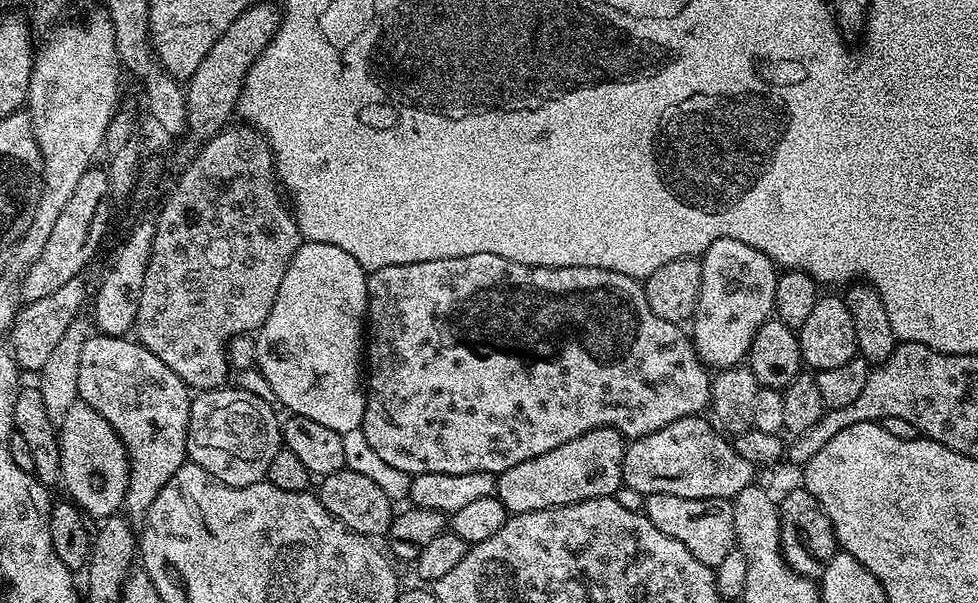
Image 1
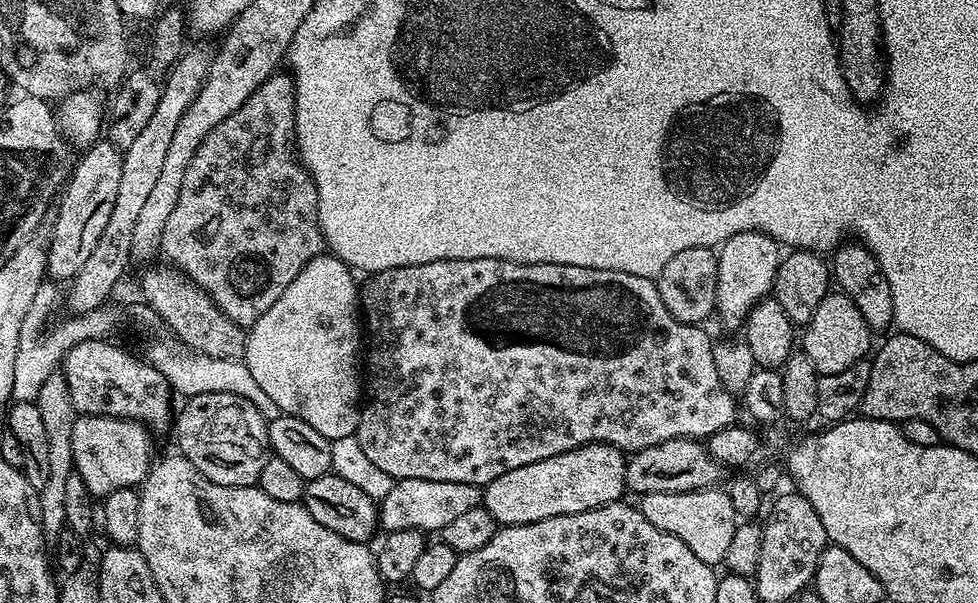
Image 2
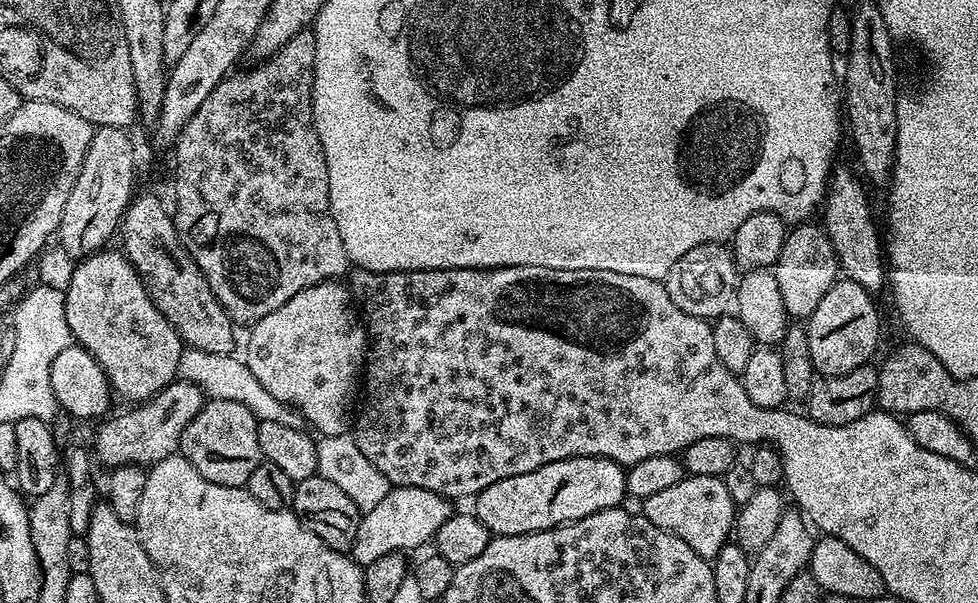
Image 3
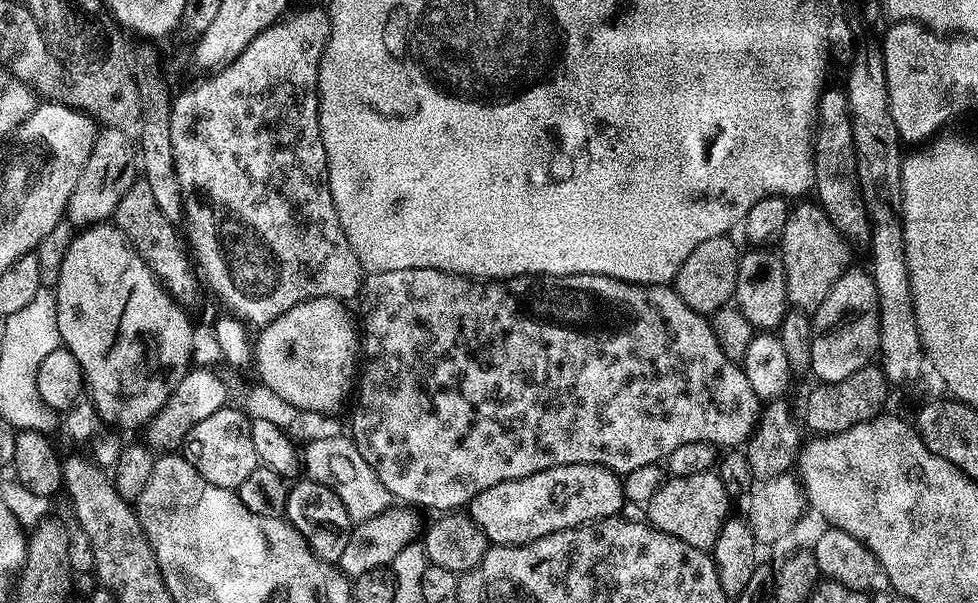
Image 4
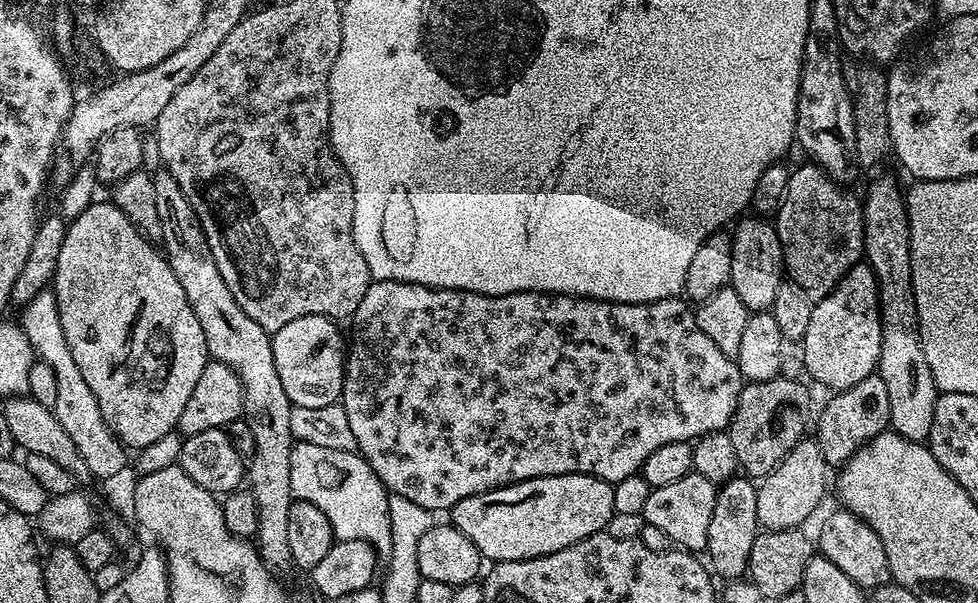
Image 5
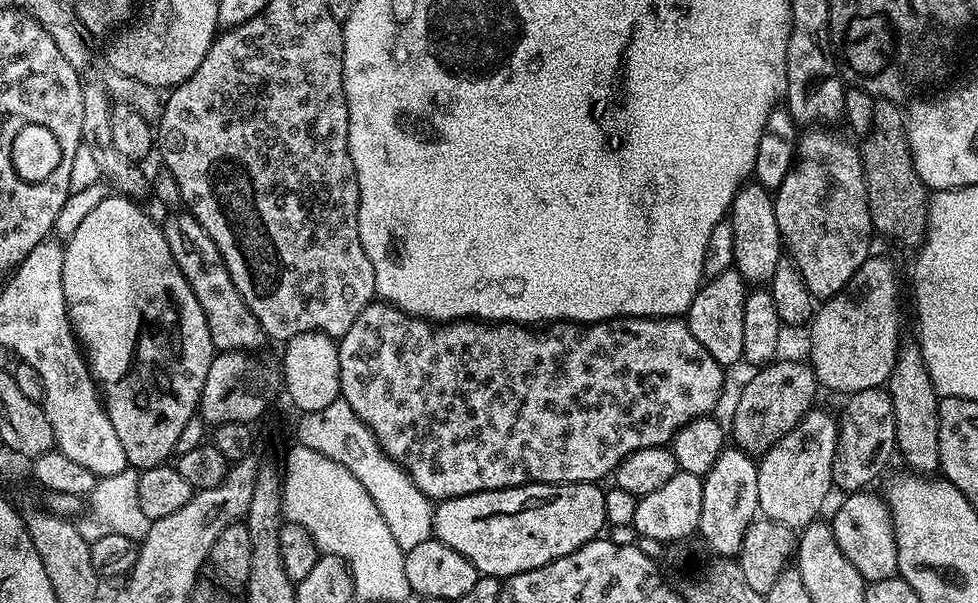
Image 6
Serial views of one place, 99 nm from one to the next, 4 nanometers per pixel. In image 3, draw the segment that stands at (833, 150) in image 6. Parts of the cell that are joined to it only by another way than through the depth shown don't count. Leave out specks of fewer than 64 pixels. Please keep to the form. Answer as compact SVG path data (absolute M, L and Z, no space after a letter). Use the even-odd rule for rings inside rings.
M801 222L785 235L784 245L776 259L774 271L778 278L778 290L782 293L782 302L786 306L789 317L796 322L807 321L808 316L814 314L818 302L822 302L822 297L826 295L826 290L830 290L830 286L834 286L841 275L840 263L834 254L834 246L827 232L816 222Z

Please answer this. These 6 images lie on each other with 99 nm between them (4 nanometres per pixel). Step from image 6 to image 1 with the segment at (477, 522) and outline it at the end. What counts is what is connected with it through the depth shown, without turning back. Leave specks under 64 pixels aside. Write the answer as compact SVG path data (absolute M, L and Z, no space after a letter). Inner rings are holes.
M595 428L586 434L578 434L578 438L570 438L570 442L562 442L562 446L558 446L538 458L518 462L518 466L510 466L510 470L499 473L496 476L495 495L512 514L577 504L578 502L586 502L590 498L616 496L621 491L624 482L625 447L626 437L617 428Z

